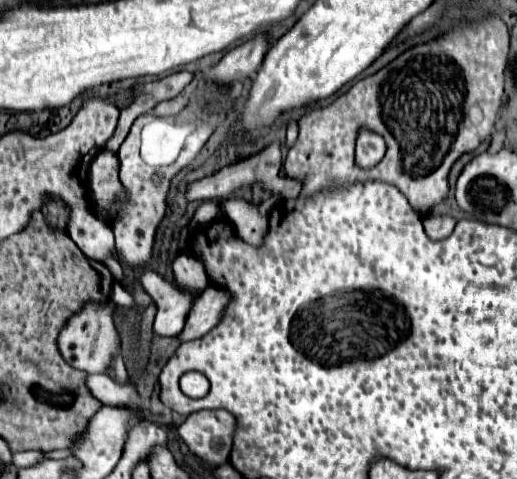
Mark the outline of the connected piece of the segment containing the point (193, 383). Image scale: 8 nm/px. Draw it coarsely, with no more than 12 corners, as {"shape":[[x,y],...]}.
{"shape":[[187,372],[179,384],[194,399],[204,397],[210,388],[199,372]]}

